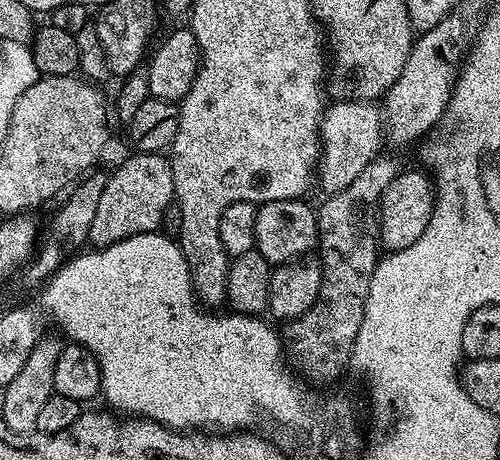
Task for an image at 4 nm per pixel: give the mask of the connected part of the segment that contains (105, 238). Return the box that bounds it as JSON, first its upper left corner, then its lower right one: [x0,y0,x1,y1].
[89,151,174,249]

